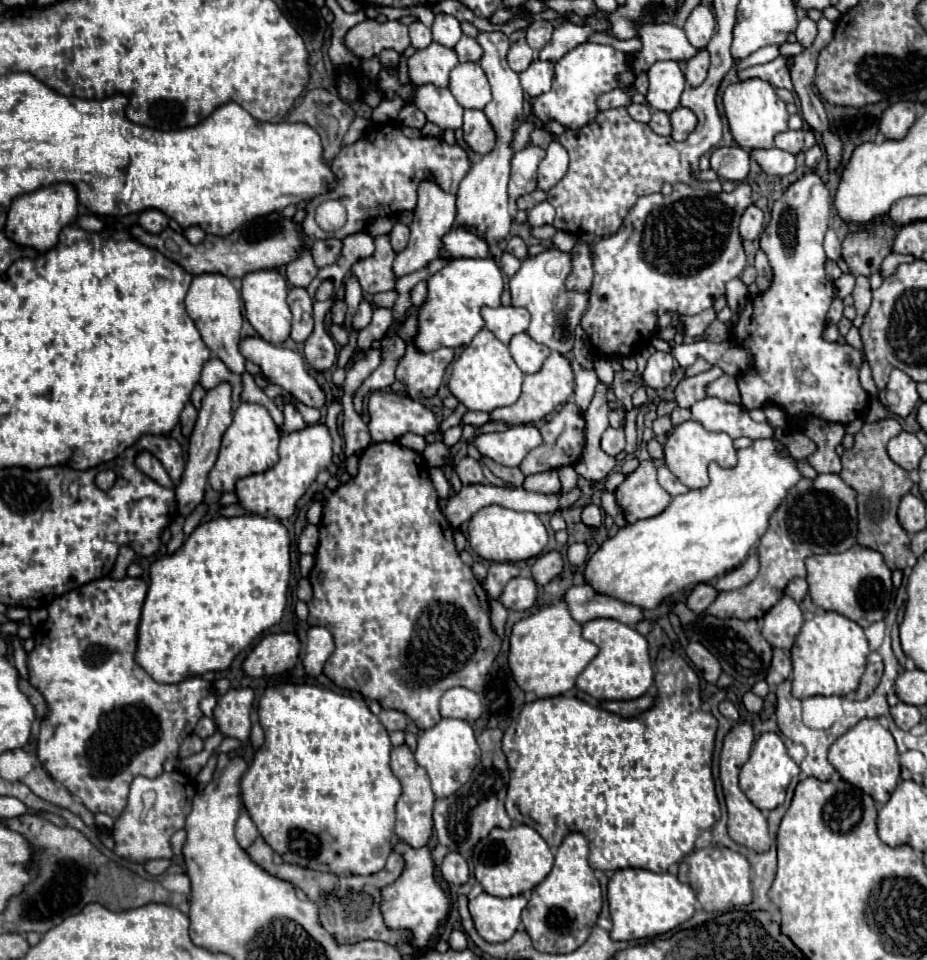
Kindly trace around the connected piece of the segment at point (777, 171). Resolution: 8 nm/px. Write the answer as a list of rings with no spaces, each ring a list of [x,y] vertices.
[[[754,149],[750,157],[760,165],[766,175],[790,175],[796,169],[796,157],[788,151],[772,149]]]

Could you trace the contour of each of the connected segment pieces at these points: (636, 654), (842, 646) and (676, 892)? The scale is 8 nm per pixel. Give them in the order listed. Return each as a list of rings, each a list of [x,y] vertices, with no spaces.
[[[594,619],[582,627],[582,635],[598,645],[600,653],[578,675],[576,687],[600,701],[630,701],[642,697],[654,683],[654,669],[650,661],[648,641],[634,627],[616,619]]]
[[[820,613],[802,625],[802,631],[792,647],[792,695],[796,699],[812,697],[812,695],[838,695],[844,697],[858,687],[858,681],[868,663],[868,641],[864,629],[846,619],[840,613]]]
[[[618,869],[608,883],[608,903],[610,903],[610,917],[612,917],[612,931],[610,937],[614,941],[628,941],[628,939],[642,939],[662,935],[680,923],[688,921],[696,911],[696,893],[686,883],[680,883],[678,877],[670,873],[652,873],[646,869]]]

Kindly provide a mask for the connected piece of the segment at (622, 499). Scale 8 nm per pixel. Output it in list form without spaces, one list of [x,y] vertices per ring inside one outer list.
[[[640,461],[638,469],[626,475],[624,483],[616,489],[616,501],[628,523],[654,517],[662,513],[672,497],[656,481],[654,461]]]

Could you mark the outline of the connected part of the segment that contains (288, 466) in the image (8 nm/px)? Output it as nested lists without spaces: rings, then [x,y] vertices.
[[[308,425],[304,431],[284,433],[280,439],[280,461],[258,475],[250,475],[236,481],[236,497],[244,511],[262,517],[288,519],[296,511],[298,499],[306,493],[310,483],[316,479],[320,469],[330,467],[332,463],[332,439],[326,425]]]

